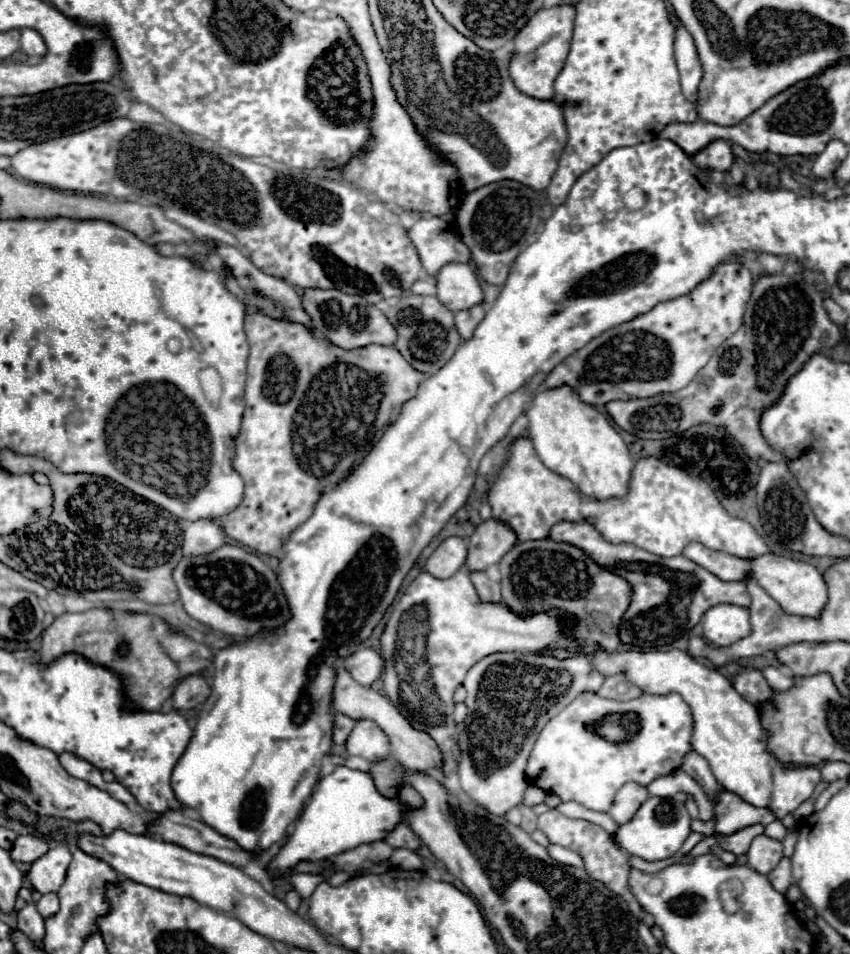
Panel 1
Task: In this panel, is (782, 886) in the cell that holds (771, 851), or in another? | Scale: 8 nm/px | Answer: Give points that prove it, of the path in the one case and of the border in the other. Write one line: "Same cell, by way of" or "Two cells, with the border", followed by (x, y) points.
Two cells, with the border (767, 876), (768, 873), (771, 873), (780, 864), (780, 861), (783, 859), (783, 856)

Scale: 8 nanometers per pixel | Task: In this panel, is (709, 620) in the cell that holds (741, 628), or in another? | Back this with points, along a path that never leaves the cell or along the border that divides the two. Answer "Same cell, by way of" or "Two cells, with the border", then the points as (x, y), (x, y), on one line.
Same cell, by way of (741, 631)

